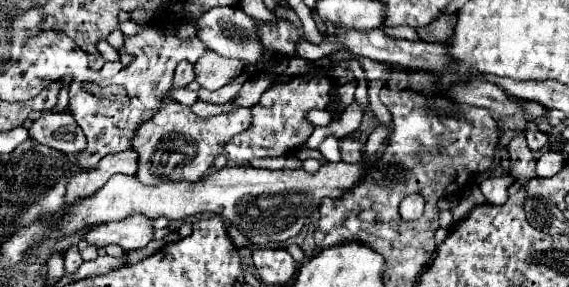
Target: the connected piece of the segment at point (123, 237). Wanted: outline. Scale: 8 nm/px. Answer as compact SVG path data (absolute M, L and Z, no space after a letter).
M135 214L135 218L123 218L123 222L107 222L93 228L87 232L87 240L99 248L119 244L123 250L133 250L147 246L153 230L151 218L139 218L139 214Z

